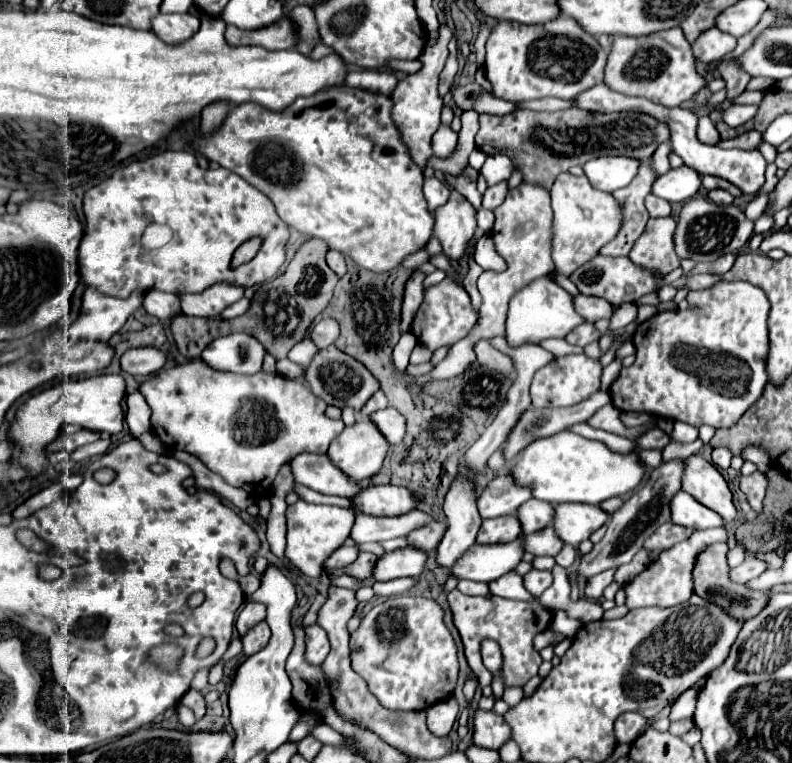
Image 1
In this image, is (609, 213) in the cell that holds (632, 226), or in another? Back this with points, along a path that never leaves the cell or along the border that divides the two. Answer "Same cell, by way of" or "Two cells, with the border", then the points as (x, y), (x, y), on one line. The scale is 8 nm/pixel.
Two cells, with the border (598, 254), (599, 249), (603, 245), (606, 245), (612, 238), (616, 237), (622, 225), (620, 205), (613, 194)

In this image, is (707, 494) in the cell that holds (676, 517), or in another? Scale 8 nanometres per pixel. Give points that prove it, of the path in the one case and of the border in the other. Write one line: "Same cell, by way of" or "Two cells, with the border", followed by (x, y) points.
Two cells, with the border (682, 490), (695, 497), (705, 507), (709, 507), (709, 509), (719, 513), (726, 521), (727, 526)

